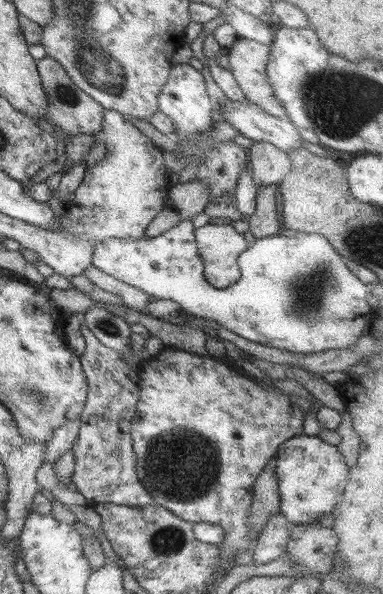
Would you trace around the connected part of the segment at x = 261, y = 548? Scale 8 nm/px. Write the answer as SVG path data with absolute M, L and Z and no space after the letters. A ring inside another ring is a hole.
M276 511L269 516L264 530L260 531L253 544L253 563L269 563L286 553L290 540L291 523L283 519L283 514Z

